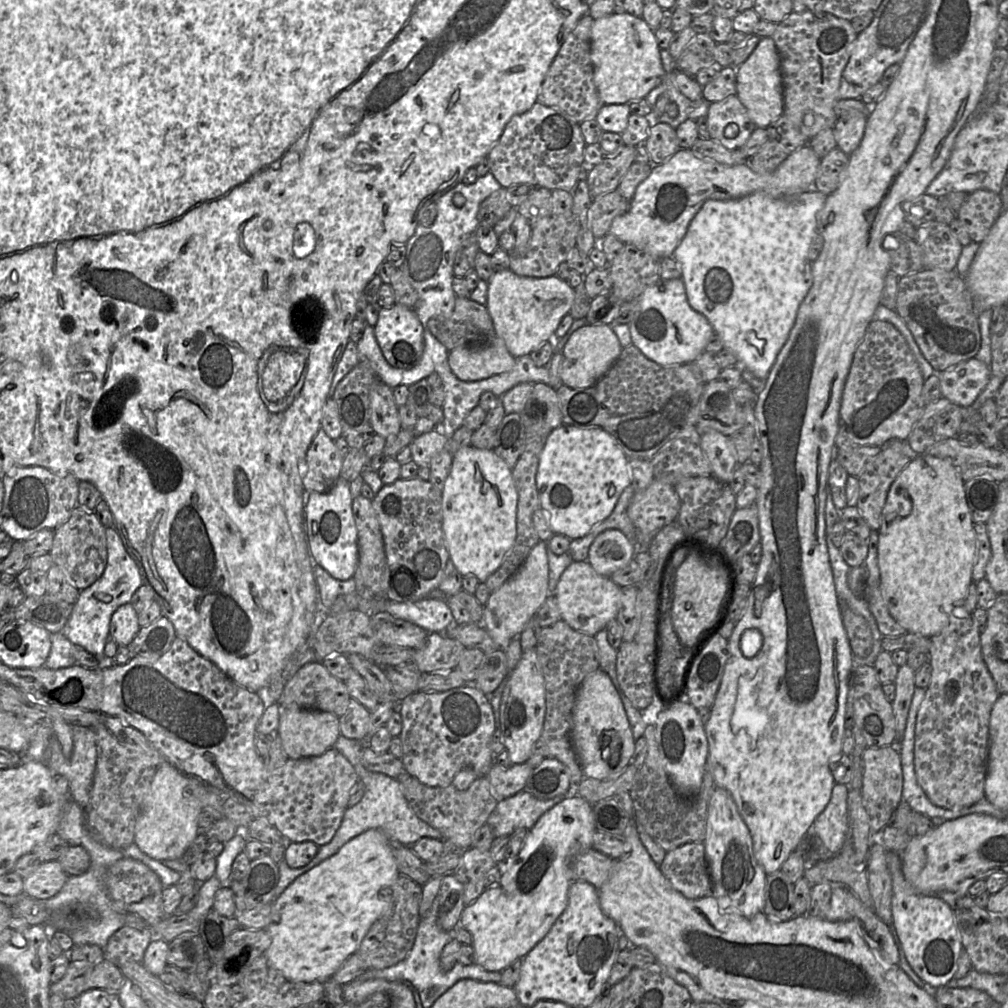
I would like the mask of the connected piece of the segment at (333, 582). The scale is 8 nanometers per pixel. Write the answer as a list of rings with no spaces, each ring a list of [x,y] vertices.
[[[309,551],[309,560],[315,574],[318,587],[319,609],[328,610],[338,596],[356,591],[356,583],[353,578],[337,580],[333,578],[322,566],[317,564],[312,553]]]

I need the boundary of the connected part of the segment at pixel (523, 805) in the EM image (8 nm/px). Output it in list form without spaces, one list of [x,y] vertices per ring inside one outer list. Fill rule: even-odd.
[[[572,784],[564,795],[541,800],[527,791],[521,791],[512,797],[498,801],[486,824],[492,829],[495,838],[510,836],[516,829],[530,830],[538,819],[564,798],[577,794],[577,785]]]

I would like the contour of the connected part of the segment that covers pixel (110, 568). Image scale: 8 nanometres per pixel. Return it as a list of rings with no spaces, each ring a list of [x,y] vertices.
[[[106,527],[106,544],[107,544],[107,565],[102,576],[91,586],[82,590],[73,606],[72,613],[61,631],[74,645],[81,647],[91,654],[95,655],[101,662],[101,667],[106,661],[114,663],[113,660],[107,660],[104,655],[104,647],[109,637],[110,621],[113,613],[121,605],[130,603],[133,594],[145,582],[139,572],[138,566],[134,559],[127,552],[122,538],[115,527]]]

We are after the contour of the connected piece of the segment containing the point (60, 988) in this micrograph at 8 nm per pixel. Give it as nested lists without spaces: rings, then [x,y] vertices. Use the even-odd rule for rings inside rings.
[[[105,958],[97,964],[71,961],[64,977],[50,985],[50,995],[56,993],[64,999],[77,998],[93,988],[118,993],[123,982],[120,969]]]

